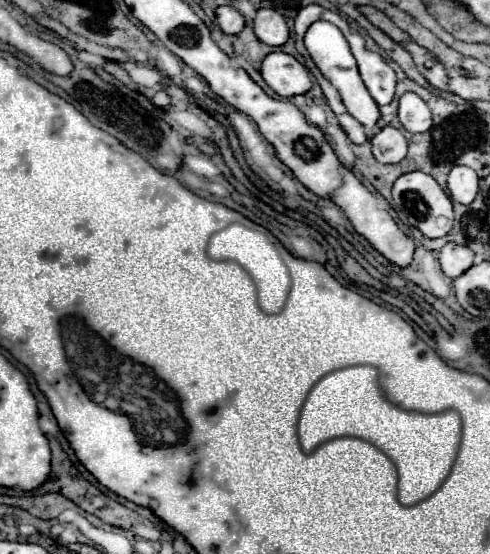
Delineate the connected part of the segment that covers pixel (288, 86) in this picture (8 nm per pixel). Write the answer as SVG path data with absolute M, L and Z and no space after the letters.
M274 51L264 57L260 69L266 85L274 89L280 97L294 97L310 91L312 75L310 71L298 63L292 55Z

